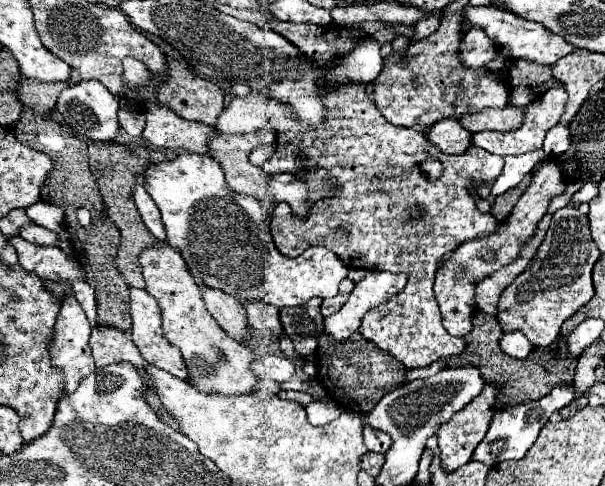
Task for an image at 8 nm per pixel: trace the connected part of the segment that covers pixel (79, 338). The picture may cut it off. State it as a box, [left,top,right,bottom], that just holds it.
[48,297,96,395]

